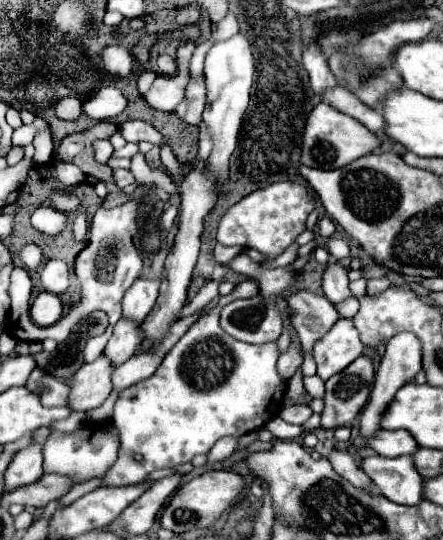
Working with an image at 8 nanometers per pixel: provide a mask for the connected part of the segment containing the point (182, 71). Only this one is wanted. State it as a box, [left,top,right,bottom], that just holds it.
[143,41,195,112]

